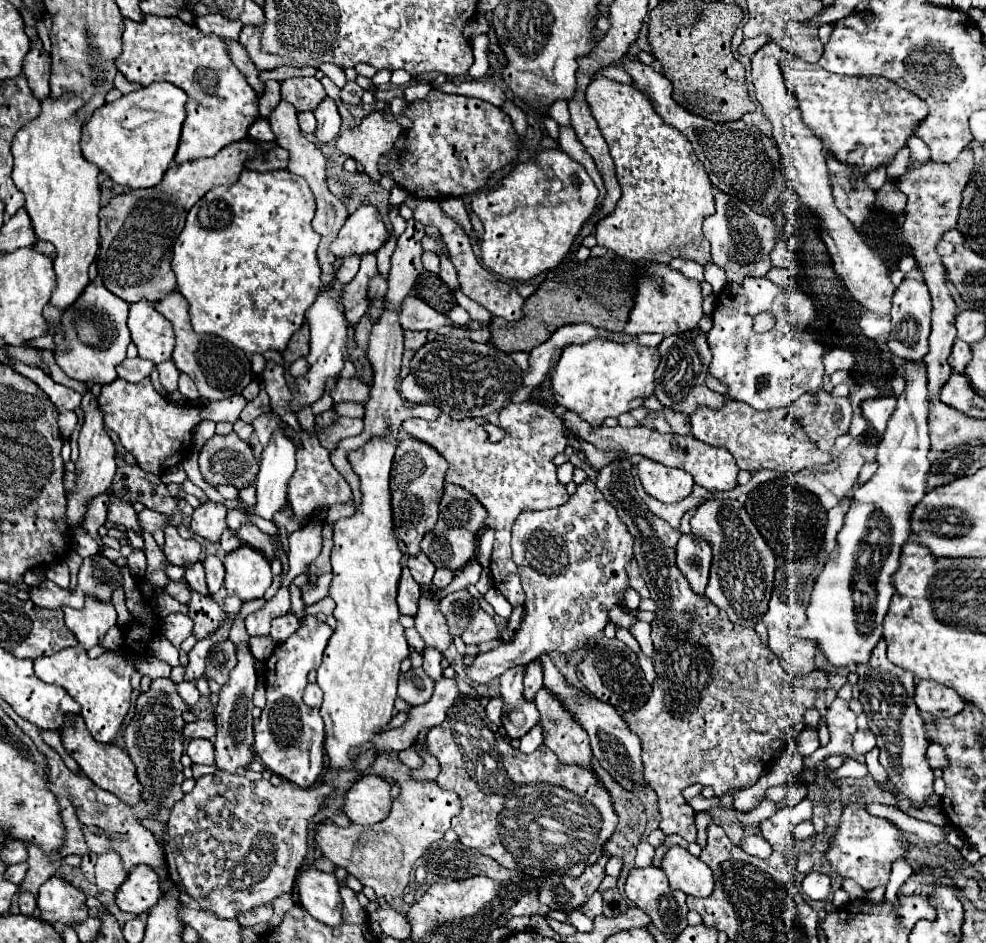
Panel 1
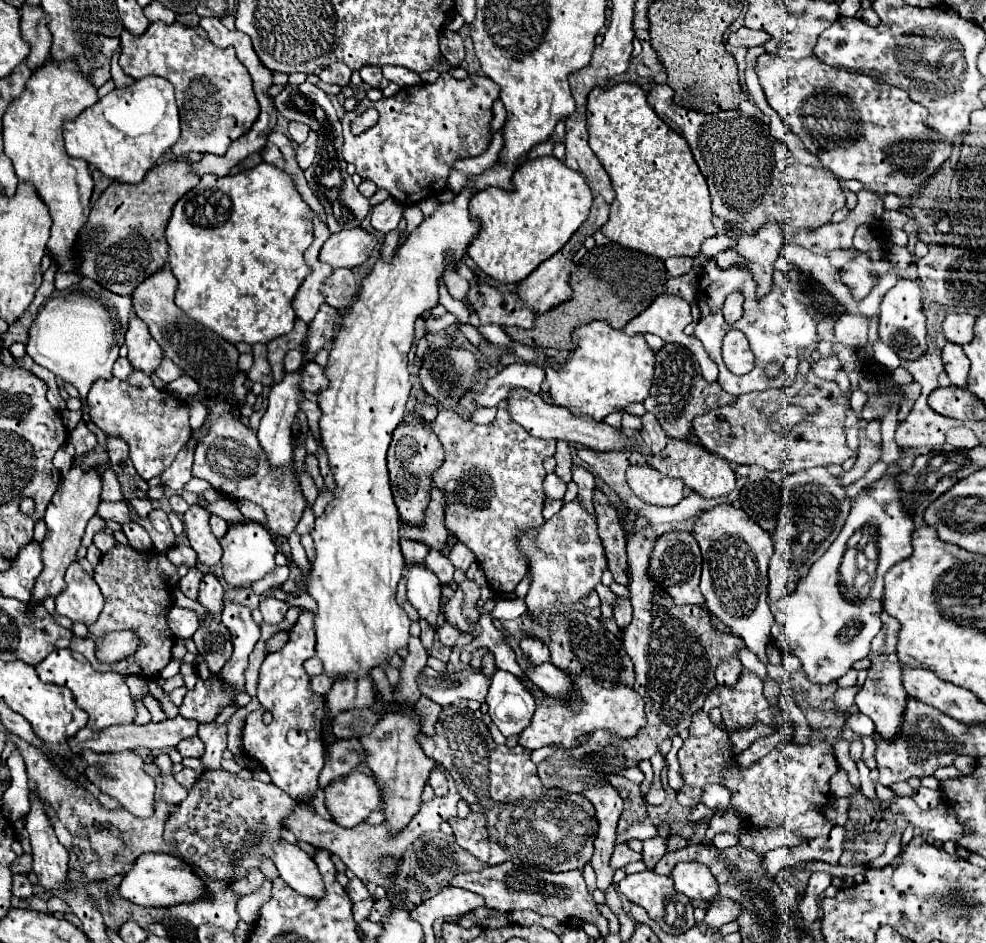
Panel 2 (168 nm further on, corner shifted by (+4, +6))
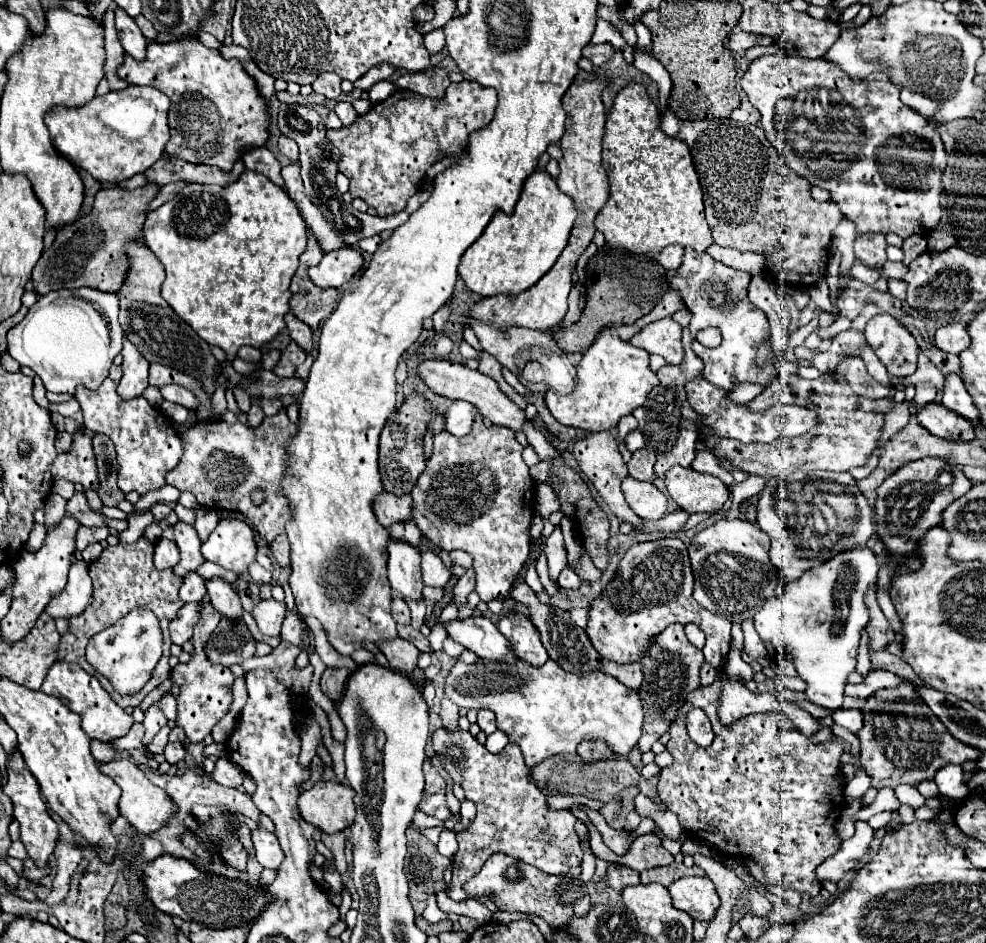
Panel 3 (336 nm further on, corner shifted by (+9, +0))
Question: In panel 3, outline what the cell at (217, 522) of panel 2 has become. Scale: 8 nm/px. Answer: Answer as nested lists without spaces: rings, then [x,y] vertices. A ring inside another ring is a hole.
[[[196,506],[194,512],[196,512],[194,528],[196,528],[200,540],[206,542],[206,538],[210,536],[210,532],[212,532],[212,530],[216,528],[216,524],[218,524],[218,514],[216,514],[214,510],[210,510],[210,508],[202,508],[202,506]]]

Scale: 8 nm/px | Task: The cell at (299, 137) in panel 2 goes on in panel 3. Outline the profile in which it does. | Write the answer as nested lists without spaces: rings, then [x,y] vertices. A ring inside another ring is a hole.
[[[280,136],[278,148],[280,148],[280,152],[282,152],[286,158],[290,158],[292,162],[298,160],[298,146],[296,146],[296,142],[290,140],[288,136]]]

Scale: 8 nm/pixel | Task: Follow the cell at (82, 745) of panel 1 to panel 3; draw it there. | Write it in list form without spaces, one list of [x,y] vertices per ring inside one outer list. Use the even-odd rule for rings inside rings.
[[[118,758],[112,760],[108,764],[100,764],[100,770],[104,774],[108,774],[120,788],[122,788],[122,796],[120,796],[120,814],[142,834],[152,834],[156,830],[160,830],[162,826],[168,824],[168,820],[178,812],[178,806],[172,802],[172,798],[168,798],[168,794],[154,786],[146,774],[130,760],[130,758]]]

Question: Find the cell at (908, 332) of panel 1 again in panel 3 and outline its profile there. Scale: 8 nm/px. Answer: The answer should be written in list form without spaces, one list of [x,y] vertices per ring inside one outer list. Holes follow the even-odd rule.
[[[878,314],[870,318],[864,334],[890,376],[904,378],[914,374],[920,350],[914,336],[896,318],[890,314]]]

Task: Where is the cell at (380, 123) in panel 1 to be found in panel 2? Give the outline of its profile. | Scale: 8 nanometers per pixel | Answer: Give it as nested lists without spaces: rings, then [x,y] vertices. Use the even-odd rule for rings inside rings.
[[[363,66],[359,70],[359,74],[361,74],[363,82],[369,82],[369,86],[373,86],[373,88],[379,88],[379,84],[383,80],[383,74],[381,74],[379,66]]]

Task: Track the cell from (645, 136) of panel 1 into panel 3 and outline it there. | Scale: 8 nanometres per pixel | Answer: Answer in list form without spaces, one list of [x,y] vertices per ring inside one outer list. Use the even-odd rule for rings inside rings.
[[[628,84],[618,92],[612,112],[606,118],[606,134],[602,142],[602,162],[610,184],[610,198],[596,216],[596,228],[604,234],[612,248],[624,248],[634,254],[658,254],[670,244],[690,246],[702,254],[714,240],[704,218],[704,202],[698,174],[688,146],[682,140],[666,136],[660,128],[660,112],[646,94],[642,84]]]

